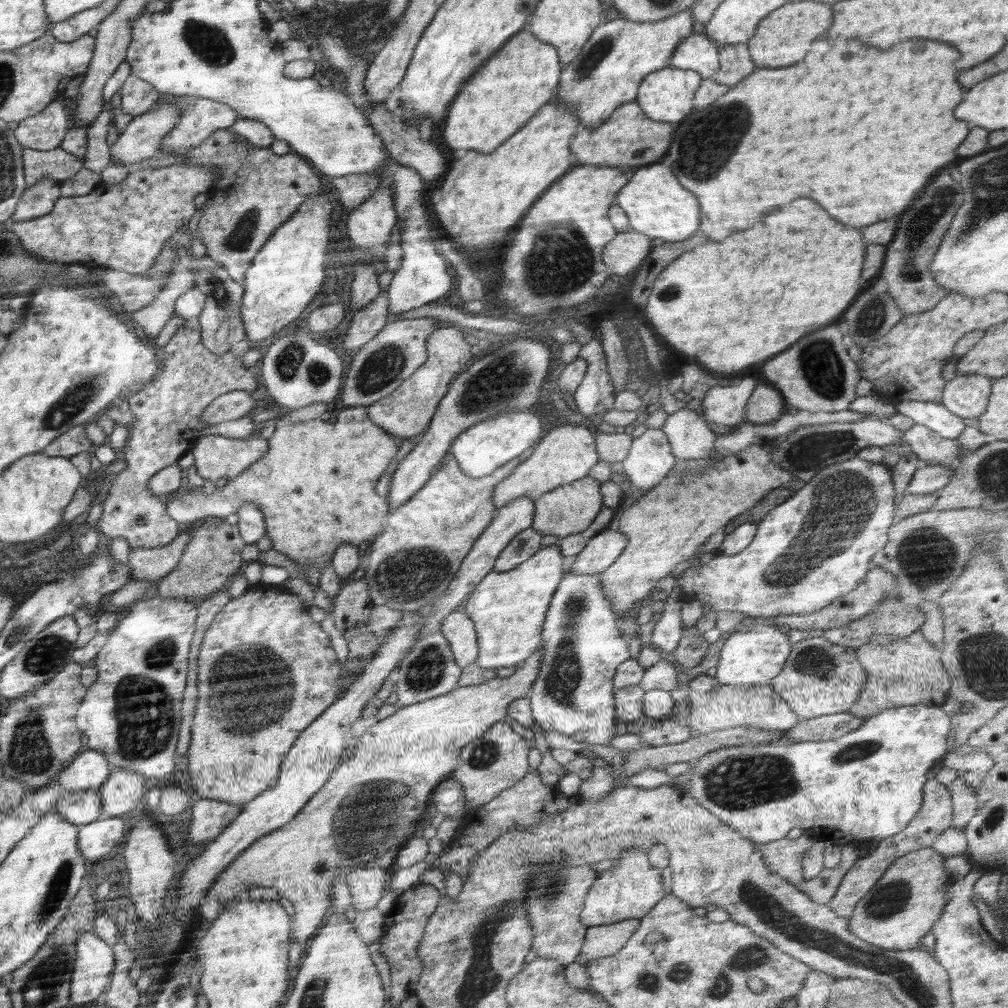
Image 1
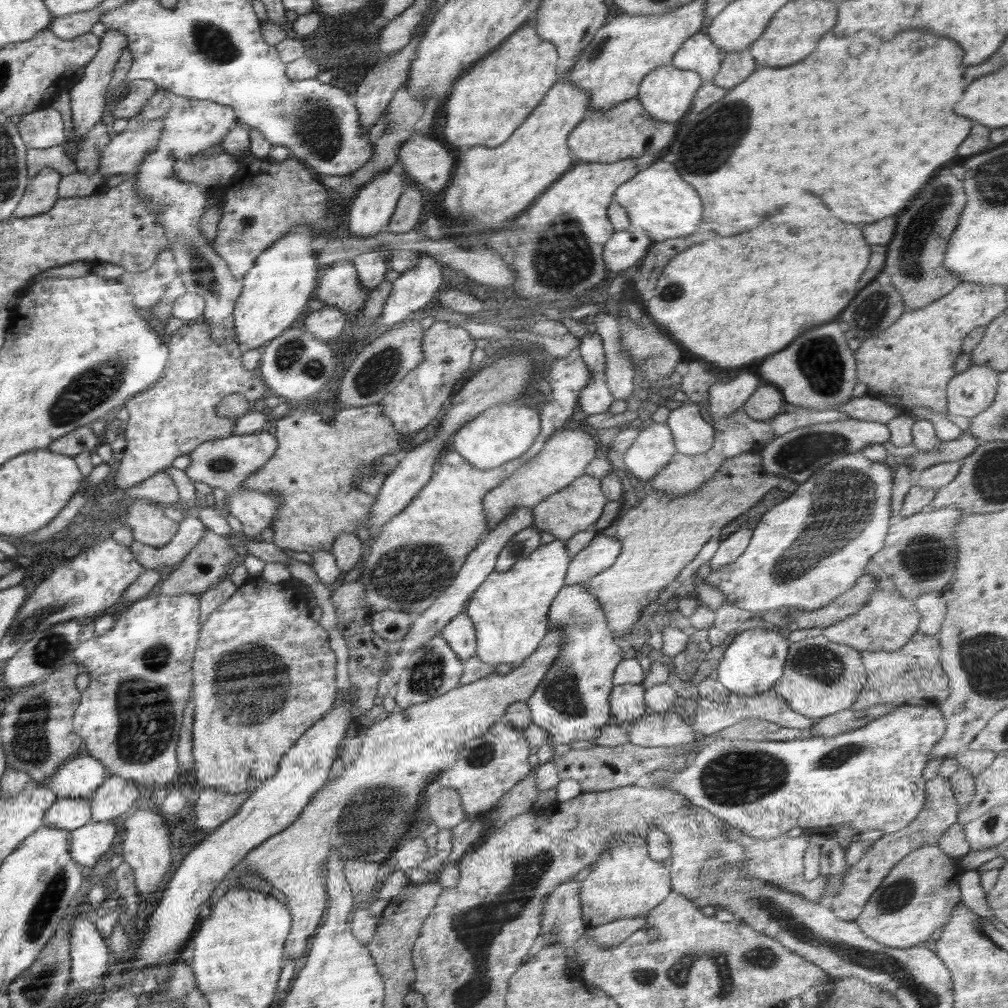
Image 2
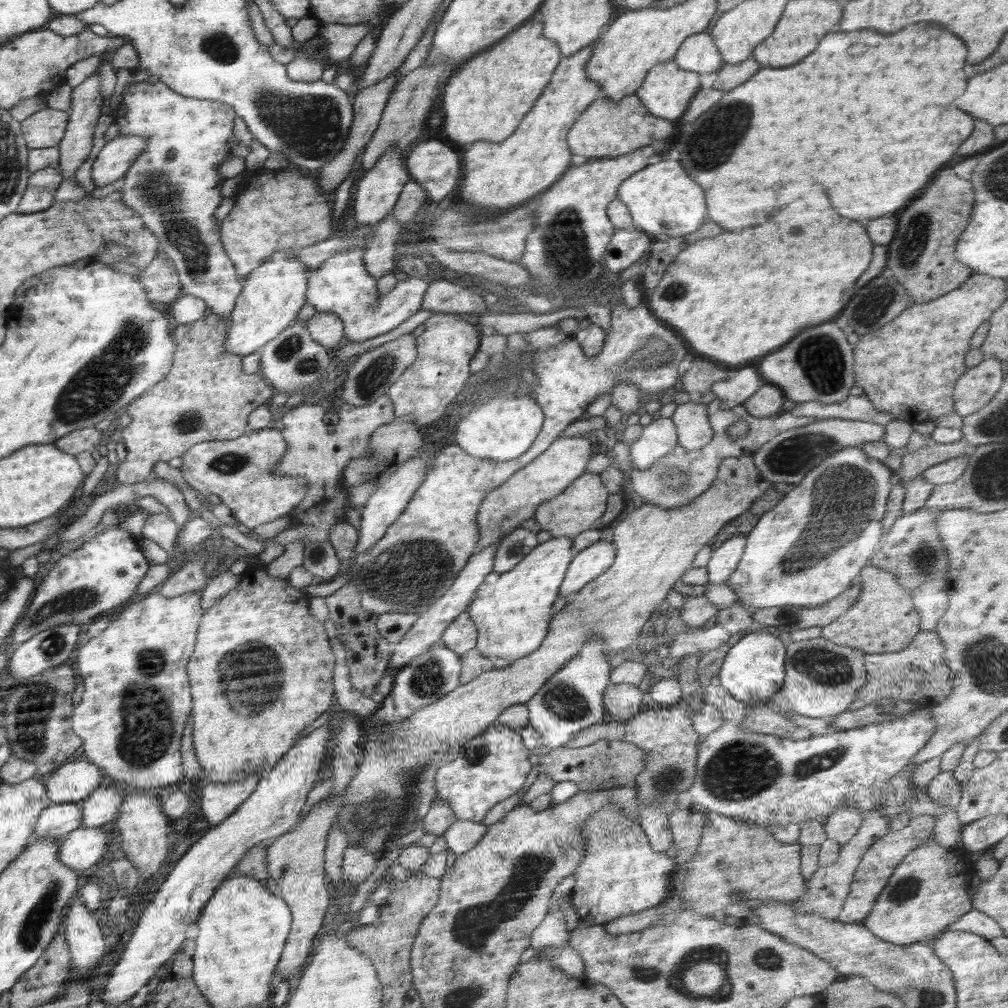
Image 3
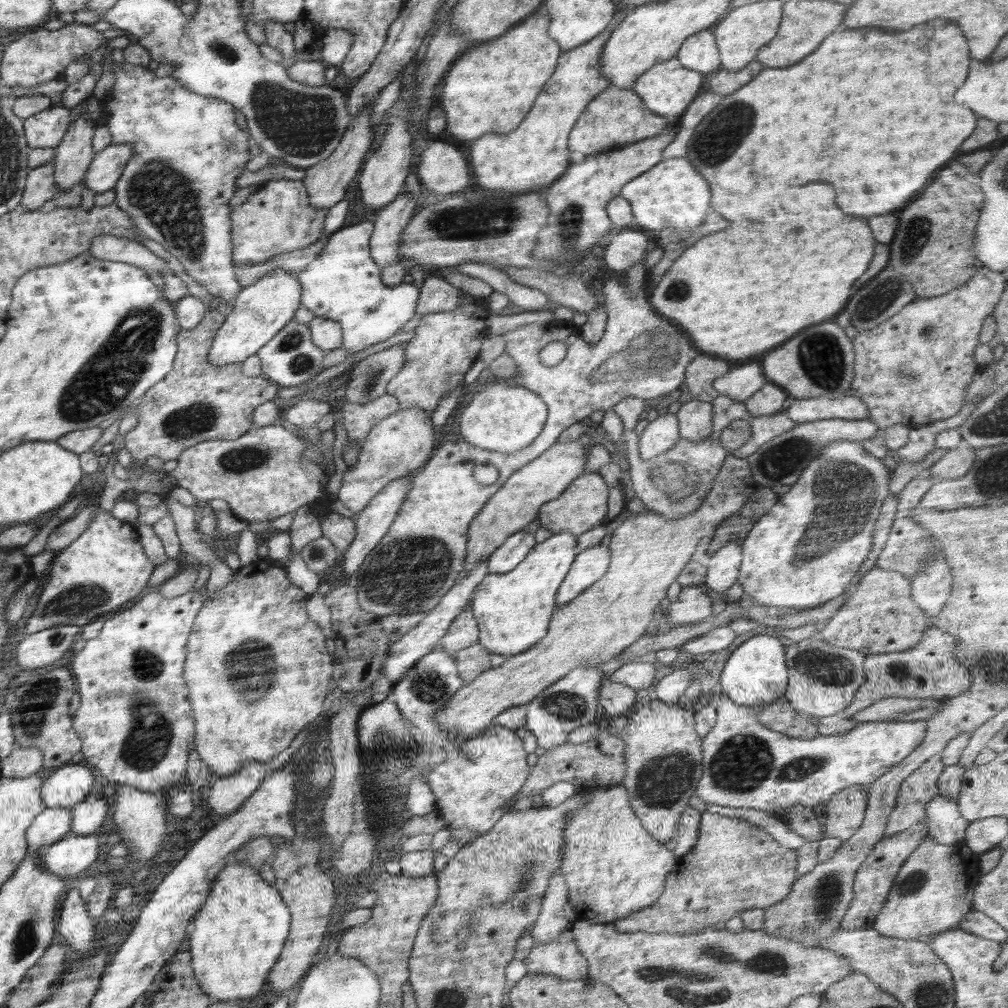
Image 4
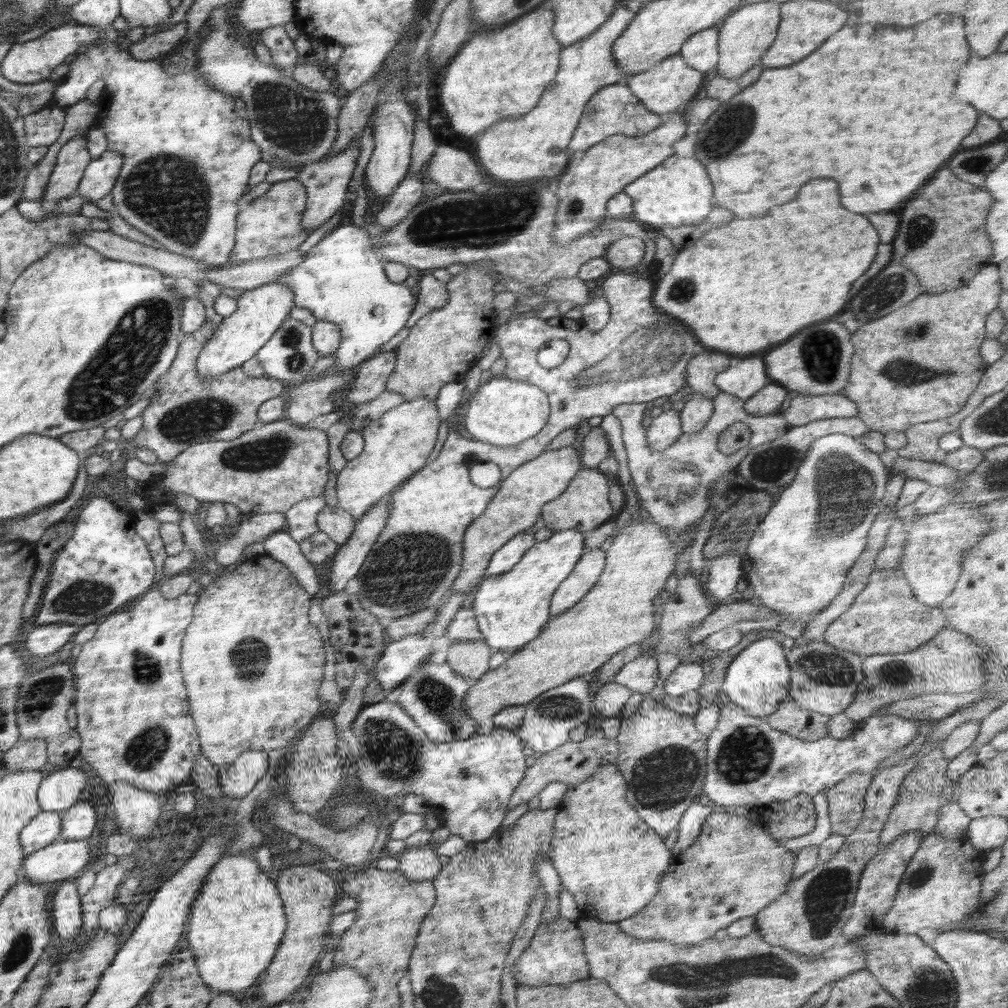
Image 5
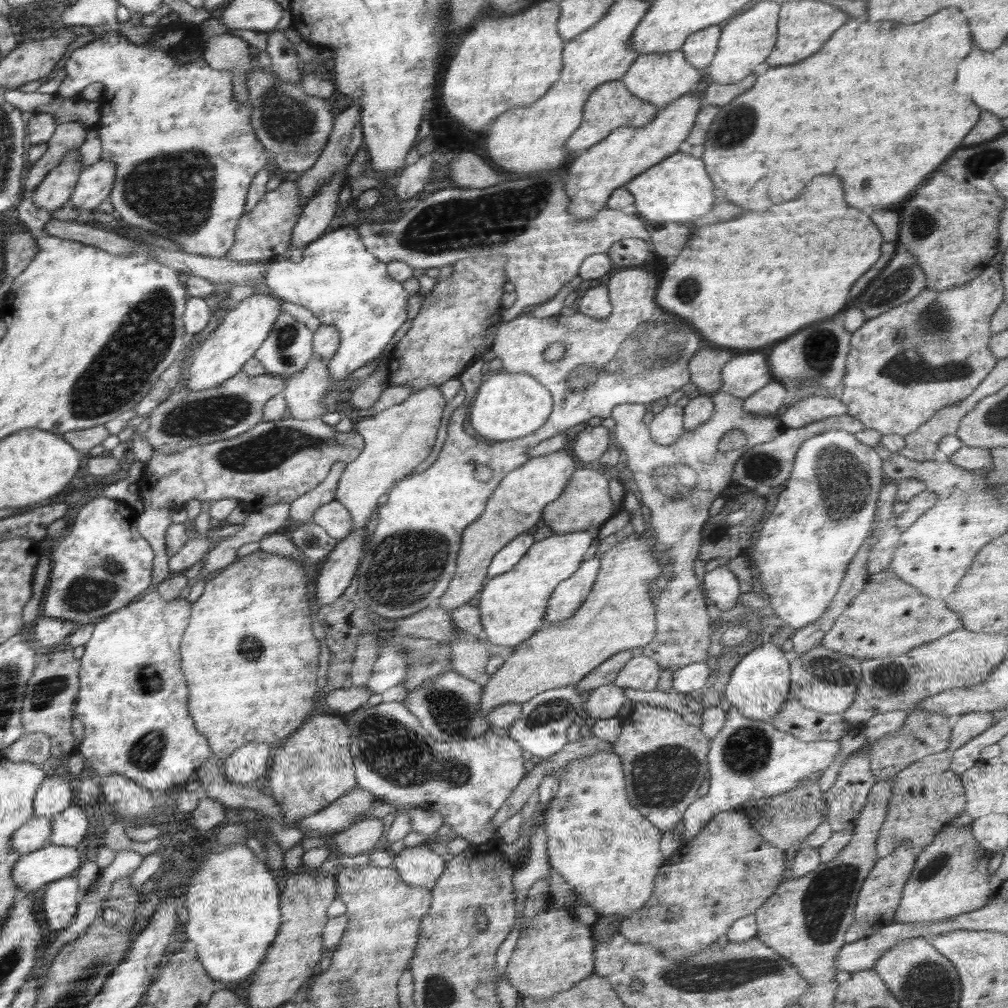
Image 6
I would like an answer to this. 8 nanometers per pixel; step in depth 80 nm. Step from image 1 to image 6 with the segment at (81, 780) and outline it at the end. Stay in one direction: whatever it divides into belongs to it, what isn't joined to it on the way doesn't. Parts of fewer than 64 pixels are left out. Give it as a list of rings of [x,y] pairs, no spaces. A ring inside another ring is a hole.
[[[66,773],[42,781],[33,800],[33,816],[52,818],[56,813],[66,810],[76,803],[75,788],[72,786],[72,779],[66,778]]]

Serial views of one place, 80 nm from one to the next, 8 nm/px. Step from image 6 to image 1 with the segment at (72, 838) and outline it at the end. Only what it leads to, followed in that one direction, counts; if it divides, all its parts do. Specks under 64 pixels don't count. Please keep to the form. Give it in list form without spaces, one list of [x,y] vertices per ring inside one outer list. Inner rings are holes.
[[[112,770],[107,781],[98,789],[103,800],[99,818],[120,817],[124,813],[138,812],[147,782],[147,778],[136,771]]]

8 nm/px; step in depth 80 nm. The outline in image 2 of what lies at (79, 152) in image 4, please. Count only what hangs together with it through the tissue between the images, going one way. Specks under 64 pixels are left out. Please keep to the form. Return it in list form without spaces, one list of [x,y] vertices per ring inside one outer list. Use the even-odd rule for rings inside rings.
[[[116,29],[105,30],[105,35],[102,37],[102,46],[93,60],[85,66],[85,71],[82,80],[75,83],[70,90],[71,110],[74,122],[74,136],[72,137],[73,145],[78,140],[78,136],[86,134],[93,128],[95,124],[101,122],[102,112],[104,112],[104,105],[106,98],[106,90],[111,82],[113,70],[118,59],[123,56],[123,52],[127,48],[128,39],[122,31]]]

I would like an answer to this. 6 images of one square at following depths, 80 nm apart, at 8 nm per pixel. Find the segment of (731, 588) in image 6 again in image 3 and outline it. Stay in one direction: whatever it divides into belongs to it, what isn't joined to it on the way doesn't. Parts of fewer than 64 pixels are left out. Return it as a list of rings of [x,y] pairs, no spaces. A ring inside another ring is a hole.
[[[747,534],[734,535],[714,549],[707,565],[708,584],[725,584],[738,568],[746,544]]]

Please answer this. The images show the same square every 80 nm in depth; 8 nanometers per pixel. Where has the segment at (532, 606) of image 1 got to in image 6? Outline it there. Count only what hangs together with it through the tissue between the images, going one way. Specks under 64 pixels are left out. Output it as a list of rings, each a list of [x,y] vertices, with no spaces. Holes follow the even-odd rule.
[[[596,528],[568,534],[555,532],[535,542],[512,570],[487,579],[477,605],[485,641],[496,646],[516,647],[534,636],[544,626],[550,595],[558,584],[580,569],[598,531]]]

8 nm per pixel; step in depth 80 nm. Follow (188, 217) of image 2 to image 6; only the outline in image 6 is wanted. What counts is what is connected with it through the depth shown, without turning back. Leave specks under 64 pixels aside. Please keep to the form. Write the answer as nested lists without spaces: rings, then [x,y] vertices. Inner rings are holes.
[[[178,21],[172,27],[186,25],[188,26],[186,39],[181,41],[177,46],[169,50],[159,50],[159,48],[151,48],[146,44],[134,45],[119,32],[106,32],[100,39],[96,39],[79,49],[76,49],[65,63],[66,78],[60,84],[56,95],[60,98],[77,98],[81,96],[82,91],[92,83],[102,83],[105,91],[100,102],[100,119],[98,123],[99,137],[104,147],[102,159],[114,161],[115,183],[113,184],[107,199],[114,206],[114,212],[118,218],[124,223],[146,232],[152,232],[156,236],[162,236],[166,240],[172,240],[180,246],[181,250],[188,253],[200,254],[204,256],[213,256],[214,258],[224,258],[233,245],[236,244],[236,230],[240,227],[242,214],[244,214],[244,202],[246,202],[246,192],[249,192],[249,186],[253,182],[253,178],[262,170],[262,166],[266,164],[266,149],[263,143],[258,139],[258,134],[253,124],[250,124],[250,102],[247,100],[242,106],[232,100],[232,72],[229,70],[216,70],[212,68],[203,57],[194,59],[188,65],[176,65],[176,55],[188,50],[192,44],[200,45],[200,29],[199,25],[192,22]]]

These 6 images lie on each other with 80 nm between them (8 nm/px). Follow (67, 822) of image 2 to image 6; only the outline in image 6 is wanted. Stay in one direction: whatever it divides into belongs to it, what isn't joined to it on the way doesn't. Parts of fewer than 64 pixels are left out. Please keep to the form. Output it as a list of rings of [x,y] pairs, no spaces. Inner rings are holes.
[[[32,817],[13,835],[11,846],[21,855],[48,844],[52,832],[52,818]]]

